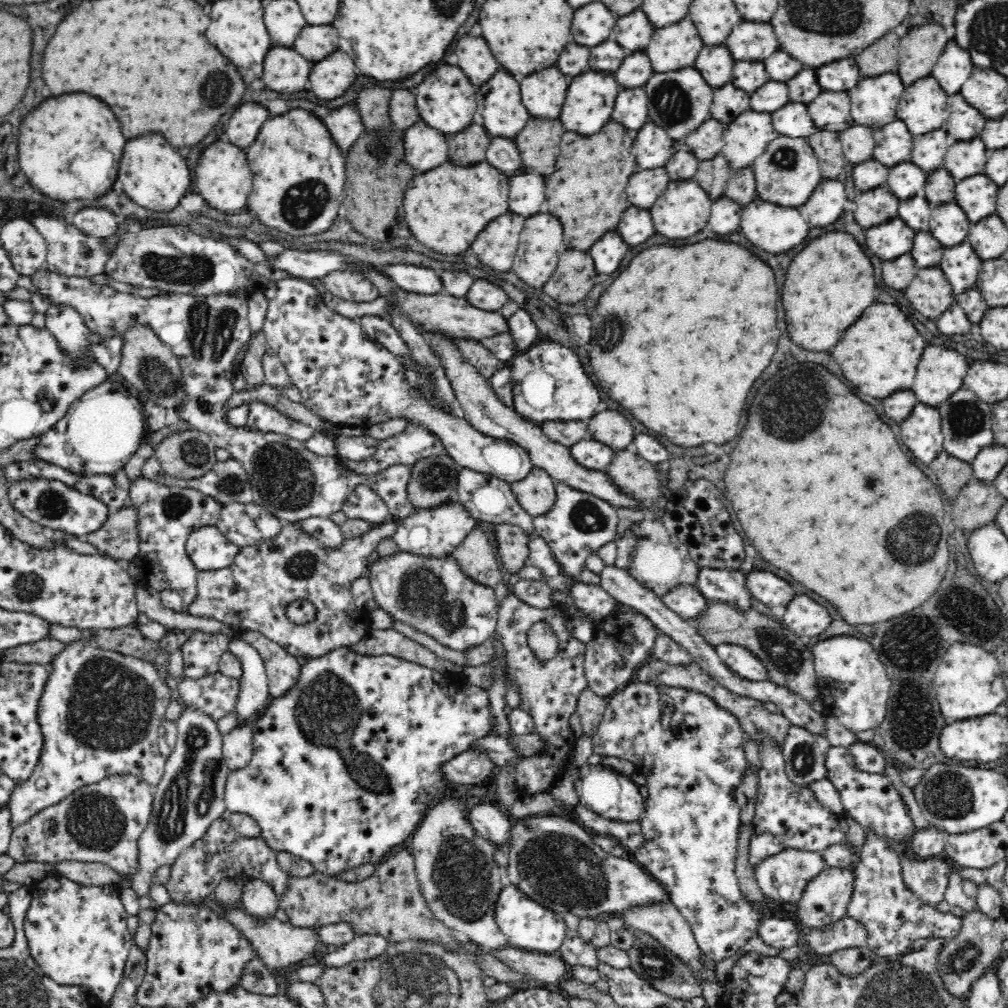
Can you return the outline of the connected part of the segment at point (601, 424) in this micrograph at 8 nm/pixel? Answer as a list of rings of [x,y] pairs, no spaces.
[[[612,410],[600,412],[587,421],[587,429],[592,439],[603,442],[616,451],[632,447],[634,430],[624,414]]]

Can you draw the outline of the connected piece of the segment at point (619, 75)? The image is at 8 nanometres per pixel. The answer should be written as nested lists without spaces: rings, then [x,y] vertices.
[[[634,52],[634,54],[624,58],[624,62],[616,70],[614,78],[618,80],[618,84],[622,84],[626,88],[644,87],[644,84],[648,82],[648,78],[654,72],[655,70],[648,56],[642,54],[642,52]]]

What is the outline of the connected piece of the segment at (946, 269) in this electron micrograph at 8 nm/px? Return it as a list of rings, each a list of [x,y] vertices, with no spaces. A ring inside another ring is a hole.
[[[962,242],[954,248],[946,248],[940,268],[948,282],[954,288],[954,294],[962,294],[973,288],[981,271],[982,260],[968,242]]]

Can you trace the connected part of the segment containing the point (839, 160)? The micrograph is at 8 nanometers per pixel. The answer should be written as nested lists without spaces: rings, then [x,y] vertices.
[[[816,132],[808,138],[810,146],[818,157],[820,169],[824,179],[836,178],[847,166],[843,146],[840,146],[836,132]]]

